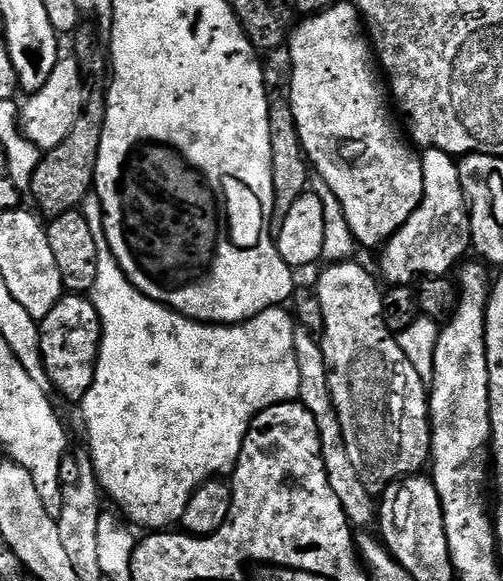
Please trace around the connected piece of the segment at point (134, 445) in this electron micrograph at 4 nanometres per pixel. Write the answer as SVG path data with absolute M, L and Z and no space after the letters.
M100 271L90 299L97 307L97 315L103 324L103 338L99 344L99 358L95 364L93 387L89 387L85 399L81 402L81 409L91 413L92 419L95 420L95 446L90 446L89 452L91 462L95 464L95 473L99 476L99 488L108 498L111 496L123 508L122 516L132 526L140 525L143 531L170 530L182 522L185 507L189 507L189 499L205 482L222 478L234 470L236 463L239 462L247 428L251 426L253 418L269 407L298 398L301 374L297 372L295 358L296 322L286 308L280 307L261 311L261 315L242 321L240 325L207 325L204 321L183 317L180 313L172 311L168 305L149 299L141 291L137 291L137 287L133 287L133 283L124 273L118 271L112 273Z

